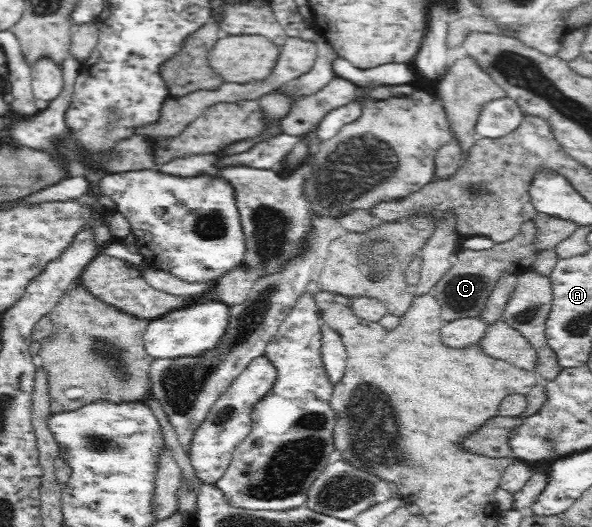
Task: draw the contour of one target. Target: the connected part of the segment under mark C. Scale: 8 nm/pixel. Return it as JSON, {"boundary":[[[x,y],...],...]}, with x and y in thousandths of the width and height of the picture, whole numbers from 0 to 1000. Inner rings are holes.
{"boundary":[[[900,419],[883,421],[877,429],[877,440],[850,461],[836,461],[833,471],[802,476],[780,471],[770,482],[775,495],[764,505],[742,531],[726,546],[726,556],[738,567],[743,581],[743,598],[750,611],[762,611],[774,603],[799,603],[811,600],[811,590],[819,581],[819,569],[840,539],[850,520],[870,518],[894,509],[904,497],[910,472],[902,467],[904,427]]]}

